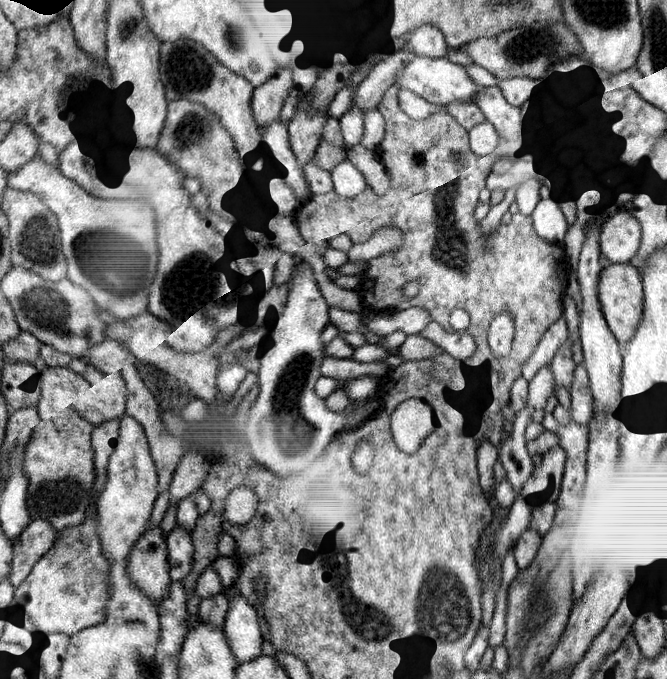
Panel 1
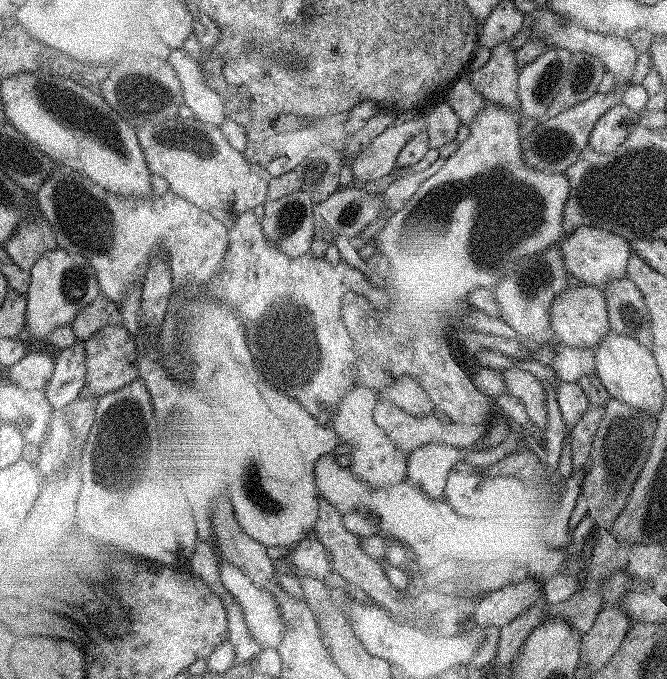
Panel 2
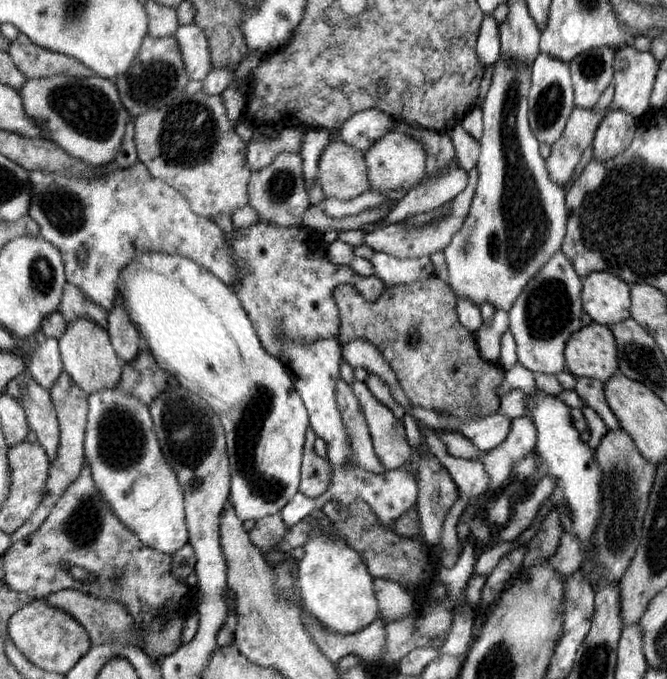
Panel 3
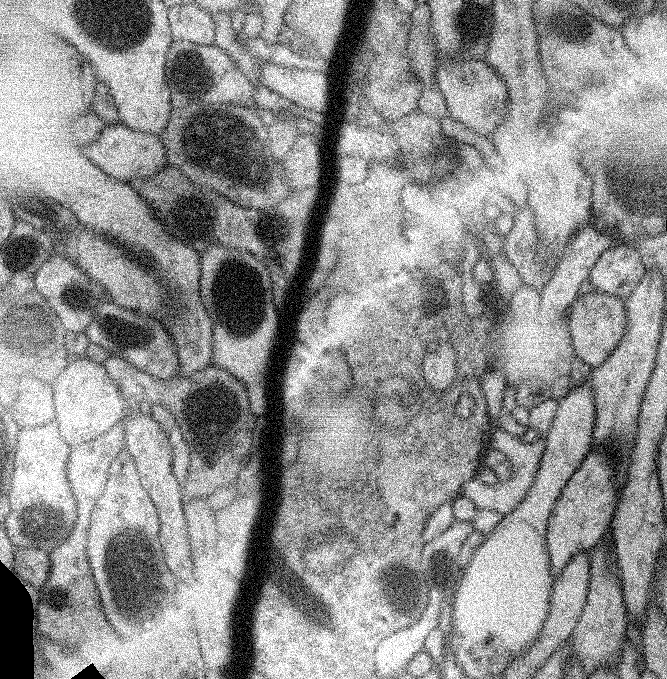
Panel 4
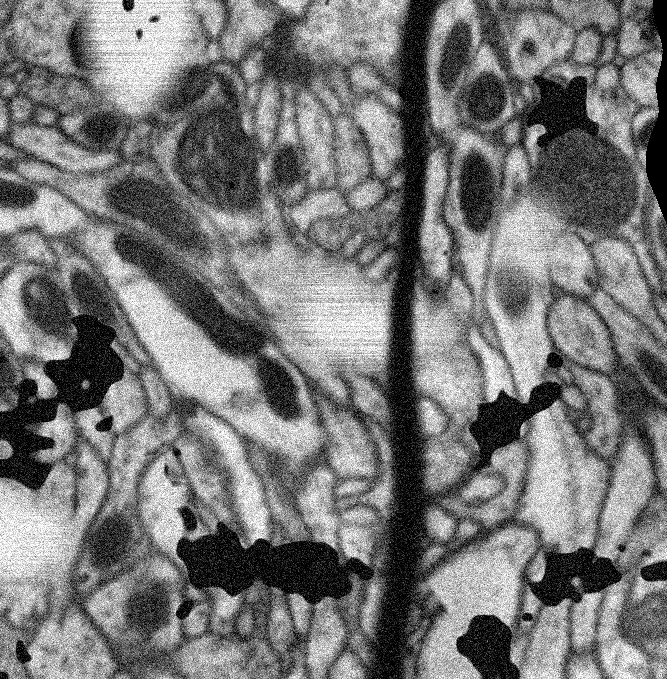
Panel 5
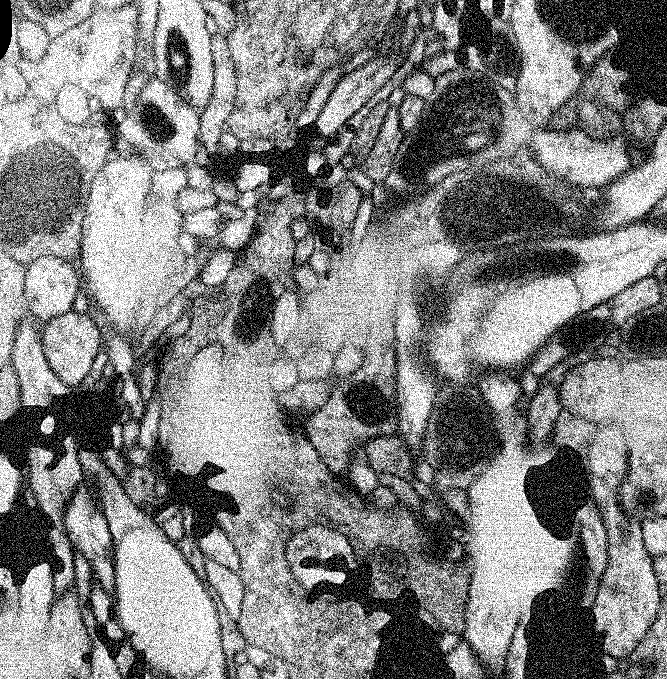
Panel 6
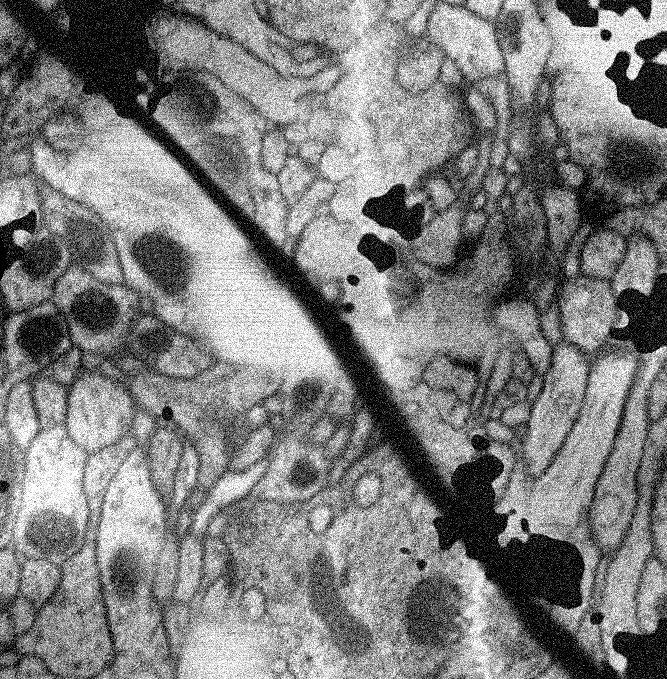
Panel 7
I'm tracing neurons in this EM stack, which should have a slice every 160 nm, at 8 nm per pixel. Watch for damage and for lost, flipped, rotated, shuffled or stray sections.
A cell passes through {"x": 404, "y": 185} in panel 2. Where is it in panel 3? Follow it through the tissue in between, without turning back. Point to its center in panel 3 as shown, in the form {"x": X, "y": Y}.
{"x": 397, "y": 240}

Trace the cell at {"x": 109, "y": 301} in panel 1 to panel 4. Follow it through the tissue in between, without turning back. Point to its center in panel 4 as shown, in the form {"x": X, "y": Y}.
{"x": 100, "y": 202}

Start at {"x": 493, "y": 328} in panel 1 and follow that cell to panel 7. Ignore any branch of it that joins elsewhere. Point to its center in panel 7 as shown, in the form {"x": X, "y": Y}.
{"x": 442, "y": 374}

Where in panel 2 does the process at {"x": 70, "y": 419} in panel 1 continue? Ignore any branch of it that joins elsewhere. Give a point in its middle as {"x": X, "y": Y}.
{"x": 15, "y": 491}

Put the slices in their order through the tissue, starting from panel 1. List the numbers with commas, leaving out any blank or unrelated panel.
1, 7, 4, 6, 5, 3, 2

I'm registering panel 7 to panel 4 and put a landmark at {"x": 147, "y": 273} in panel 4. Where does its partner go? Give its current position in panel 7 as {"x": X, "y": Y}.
{"x": 160, "y": 278}

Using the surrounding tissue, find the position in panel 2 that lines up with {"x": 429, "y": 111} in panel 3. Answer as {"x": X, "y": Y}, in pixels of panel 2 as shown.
{"x": 401, "y": 100}

